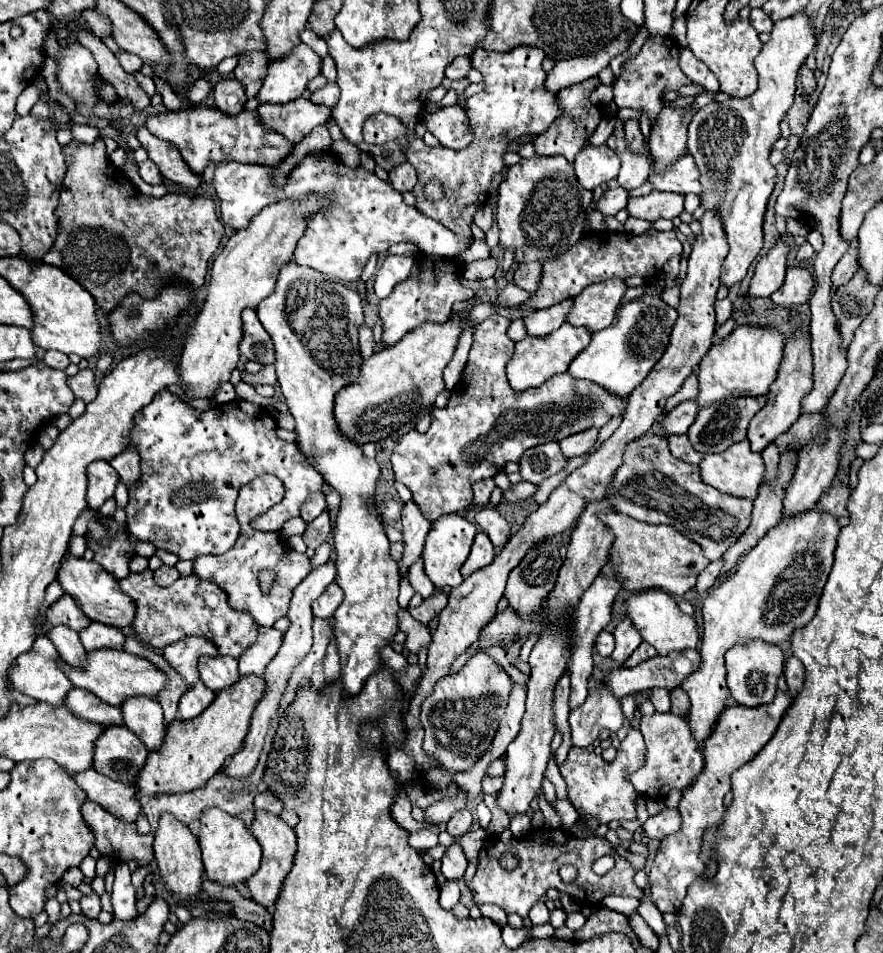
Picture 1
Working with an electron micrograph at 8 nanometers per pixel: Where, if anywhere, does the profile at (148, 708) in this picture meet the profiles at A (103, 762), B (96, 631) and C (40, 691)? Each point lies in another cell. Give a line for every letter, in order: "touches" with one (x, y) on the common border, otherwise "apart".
A: touches (137, 736)
B: apart
C: apart

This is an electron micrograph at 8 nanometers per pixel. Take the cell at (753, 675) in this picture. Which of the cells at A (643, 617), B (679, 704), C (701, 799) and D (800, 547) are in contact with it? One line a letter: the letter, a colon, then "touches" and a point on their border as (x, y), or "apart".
A: apart
B: apart
C: touches (759, 705)
D: touches (734, 646)

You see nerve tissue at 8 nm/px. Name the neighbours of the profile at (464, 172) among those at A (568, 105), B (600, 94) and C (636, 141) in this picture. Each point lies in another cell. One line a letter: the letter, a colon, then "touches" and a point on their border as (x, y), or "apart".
A: touches (556, 118)
B: apart
C: apart

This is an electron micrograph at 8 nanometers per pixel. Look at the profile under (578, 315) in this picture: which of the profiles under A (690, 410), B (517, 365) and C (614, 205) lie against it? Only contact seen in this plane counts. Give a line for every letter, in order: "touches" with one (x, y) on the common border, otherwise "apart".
A: apart
B: touches (579, 326)
C: apart

